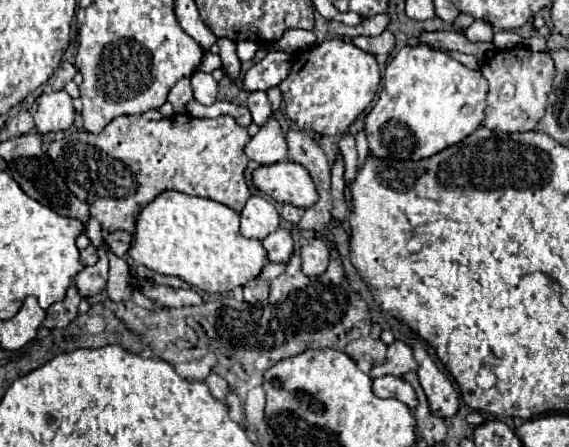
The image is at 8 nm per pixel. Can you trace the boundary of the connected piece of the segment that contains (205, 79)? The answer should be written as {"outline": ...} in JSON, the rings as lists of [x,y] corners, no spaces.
{"outline":[[[199,70],[191,76],[191,86],[193,96],[197,102],[209,106],[214,103],[214,86],[212,81],[216,81],[211,74],[205,74]]]}

